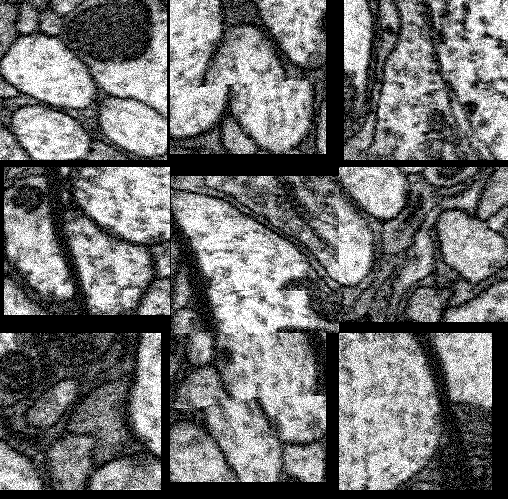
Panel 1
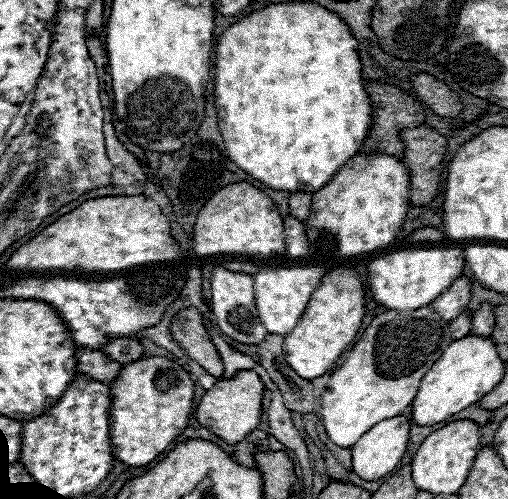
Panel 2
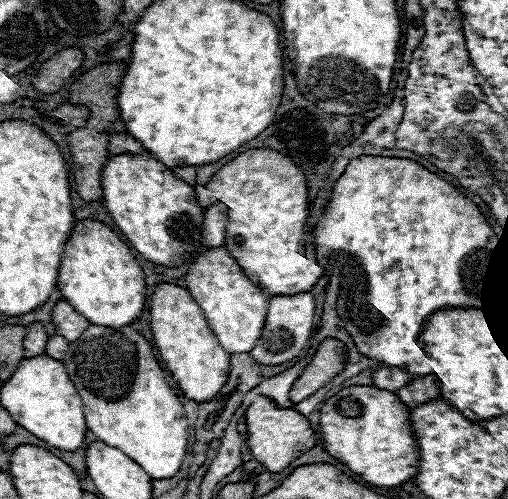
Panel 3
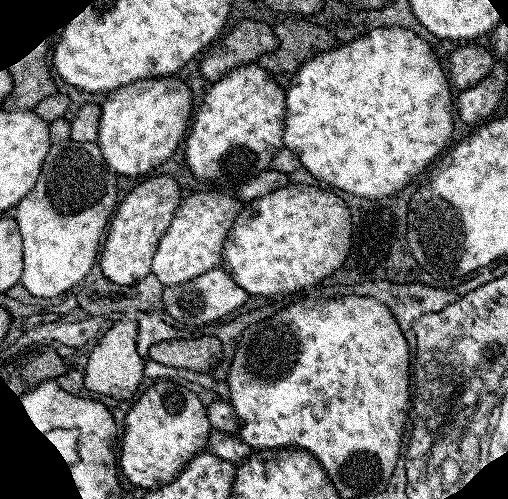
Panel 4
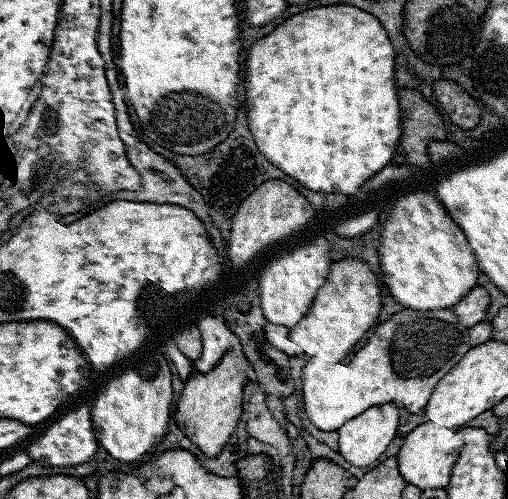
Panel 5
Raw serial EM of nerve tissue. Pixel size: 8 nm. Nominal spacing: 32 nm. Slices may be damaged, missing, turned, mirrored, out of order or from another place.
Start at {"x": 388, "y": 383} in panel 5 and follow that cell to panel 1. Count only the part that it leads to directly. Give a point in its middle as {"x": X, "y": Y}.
{"x": 141, "y": 58}

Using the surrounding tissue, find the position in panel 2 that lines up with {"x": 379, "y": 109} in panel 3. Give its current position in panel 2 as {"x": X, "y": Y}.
{"x": 128, "y": 140}

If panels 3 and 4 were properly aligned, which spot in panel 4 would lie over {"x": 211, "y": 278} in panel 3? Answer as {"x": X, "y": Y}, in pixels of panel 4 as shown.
{"x": 203, "y": 214}

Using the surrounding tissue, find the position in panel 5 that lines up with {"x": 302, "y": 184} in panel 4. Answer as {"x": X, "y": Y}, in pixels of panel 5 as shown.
{"x": 310, "y": 206}

